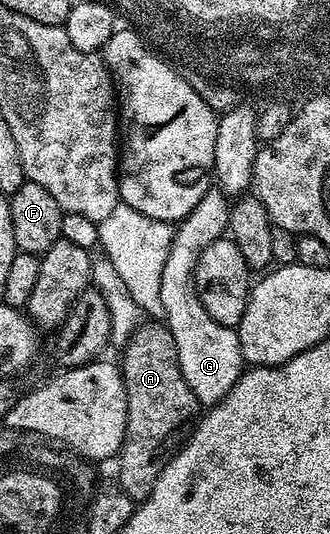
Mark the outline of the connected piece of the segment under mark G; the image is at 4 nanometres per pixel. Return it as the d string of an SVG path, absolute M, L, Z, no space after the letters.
M210 189L203 193L199 205L195 205L195 209L191 209L191 213L187 213L187 217L176 224L167 261L163 261L163 277L159 285L159 297L165 310L164 322L171 337L175 337L179 369L183 369L187 385L201 405L220 403L223 397L227 397L235 381L239 381L243 370L236 330L215 321L215 317L203 309L203 301L199 301L193 280L195 265L203 249L226 234L230 206L230 200L220 189Z

